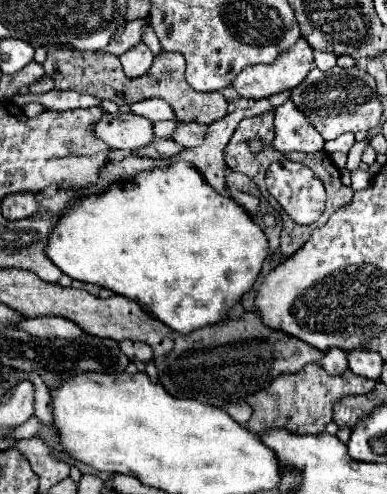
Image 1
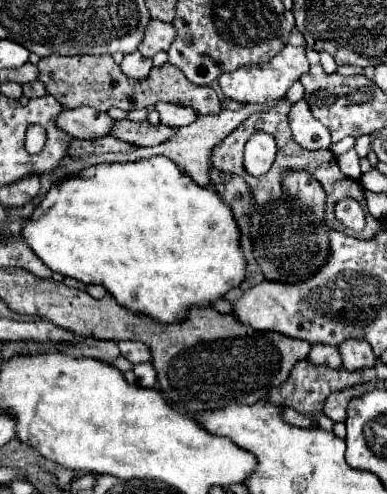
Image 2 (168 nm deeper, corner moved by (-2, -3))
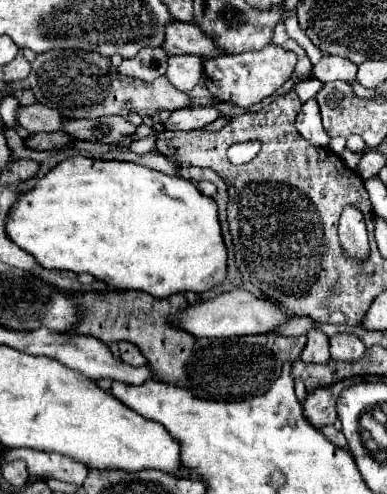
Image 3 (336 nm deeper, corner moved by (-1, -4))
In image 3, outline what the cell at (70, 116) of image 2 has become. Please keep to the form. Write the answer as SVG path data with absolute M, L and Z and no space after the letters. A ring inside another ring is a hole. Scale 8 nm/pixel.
M32 104L32 106L22 106L16 112L16 122L30 134L36 132L56 132L56 126L64 122L64 116L60 112L44 106L44 104Z

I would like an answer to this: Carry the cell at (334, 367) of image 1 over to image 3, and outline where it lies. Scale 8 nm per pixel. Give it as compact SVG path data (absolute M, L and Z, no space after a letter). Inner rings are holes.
M310 330L308 332L308 344L300 356L304 362L316 362L324 364L330 360L330 346L328 346L328 336L322 330Z

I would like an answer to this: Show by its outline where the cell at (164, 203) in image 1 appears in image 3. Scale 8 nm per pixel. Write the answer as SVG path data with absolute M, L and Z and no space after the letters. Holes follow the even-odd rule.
M70 156L58 162L34 188L24 192L10 208L6 234L44 268L88 272L120 290L140 290L156 298L178 292L204 292L226 278L226 246L220 232L216 202L198 192L182 176L166 176L134 162L92 160Z

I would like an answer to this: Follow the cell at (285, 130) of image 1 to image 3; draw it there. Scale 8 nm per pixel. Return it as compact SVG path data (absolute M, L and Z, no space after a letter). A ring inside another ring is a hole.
M310 98L308 102L302 104L302 110L296 118L296 130L314 146L326 148L330 142L330 136L326 134L322 120L320 120L320 110L318 110L318 102L314 98Z

